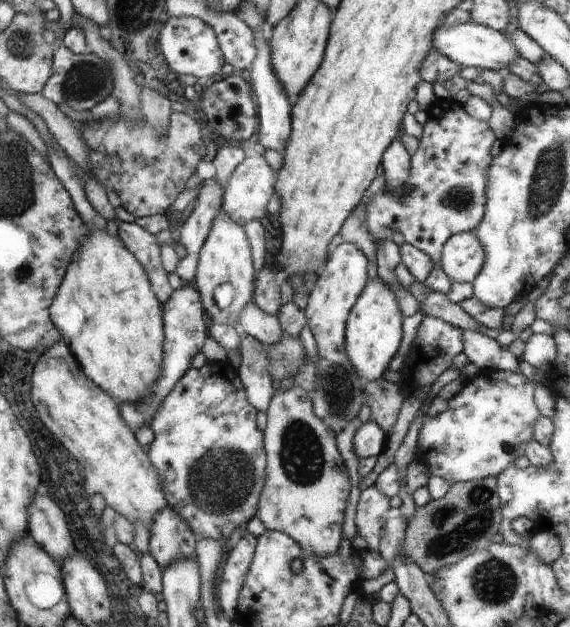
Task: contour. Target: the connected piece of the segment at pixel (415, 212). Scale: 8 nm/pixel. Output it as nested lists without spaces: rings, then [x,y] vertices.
[[[453,97],[449,99],[436,98],[427,112],[427,123],[422,126],[417,152],[410,157],[410,174],[404,191],[394,193],[385,188],[382,193],[376,193],[364,206],[364,224],[374,242],[383,243],[392,239],[393,232],[400,232],[406,238],[406,243],[421,250],[433,260],[434,268],[427,279],[426,286],[433,289],[448,289],[451,280],[444,274],[441,262],[446,243],[460,233],[474,232],[484,216],[487,172],[491,165],[491,144],[495,134],[491,132],[487,122],[472,118],[463,106]]]

